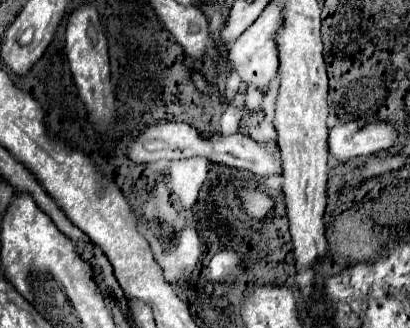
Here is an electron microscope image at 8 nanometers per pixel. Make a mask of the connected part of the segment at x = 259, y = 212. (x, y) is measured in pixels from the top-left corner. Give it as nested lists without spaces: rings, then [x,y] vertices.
[[[241,190],[239,192],[241,200],[243,200],[243,208],[247,210],[249,216],[253,218],[265,218],[271,214],[271,206],[273,206],[273,200],[259,192],[259,190]]]

